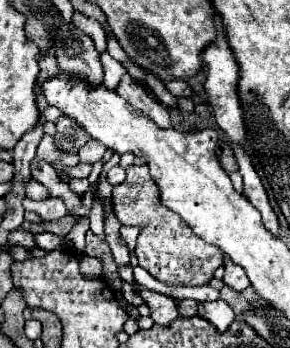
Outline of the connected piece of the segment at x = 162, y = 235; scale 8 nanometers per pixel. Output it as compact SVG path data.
M145 164L129 166L125 182L113 186L113 212L121 224L143 226L137 236L135 256L139 260L139 266L163 284L205 286L213 278L215 270L223 264L223 252L219 252L219 248L213 248L195 236L195 232L191 232L179 214L161 204L159 188Z

